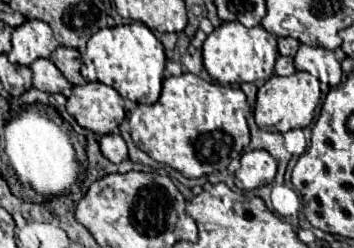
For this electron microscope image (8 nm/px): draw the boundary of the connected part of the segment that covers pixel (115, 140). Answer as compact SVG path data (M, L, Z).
M112 132L112 134L104 134L100 138L100 150L102 154L114 162L114 164L120 164L122 160L128 158L128 146L124 142L124 138L118 134L118 132Z

